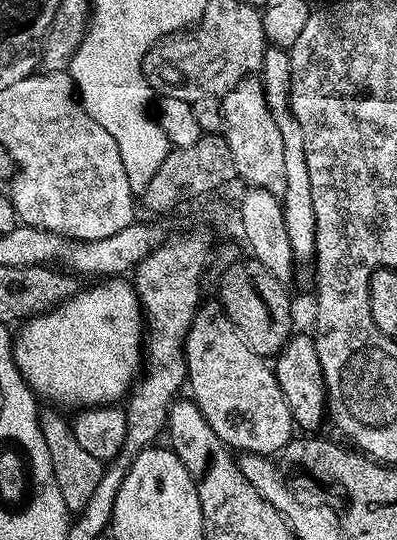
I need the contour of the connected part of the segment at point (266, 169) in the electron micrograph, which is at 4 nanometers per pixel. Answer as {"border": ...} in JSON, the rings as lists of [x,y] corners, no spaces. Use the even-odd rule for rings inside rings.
{"border":[[[250,74],[244,80],[240,80],[226,96],[220,97],[221,109],[225,126],[223,135],[231,146],[231,155],[235,157],[235,170],[241,180],[245,180],[250,187],[267,190],[273,196],[280,197],[286,189],[286,167],[283,163],[283,139],[275,121],[271,118],[271,112],[264,98],[264,90],[260,79]]]}

